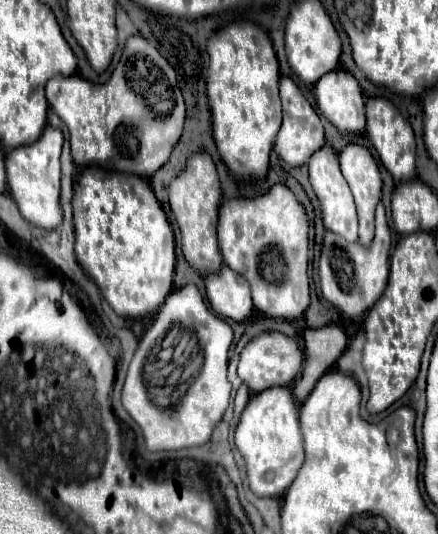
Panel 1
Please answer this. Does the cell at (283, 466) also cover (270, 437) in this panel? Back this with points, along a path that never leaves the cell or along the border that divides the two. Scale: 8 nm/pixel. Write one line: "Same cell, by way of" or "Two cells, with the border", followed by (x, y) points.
Same cell, by way of (268, 453)

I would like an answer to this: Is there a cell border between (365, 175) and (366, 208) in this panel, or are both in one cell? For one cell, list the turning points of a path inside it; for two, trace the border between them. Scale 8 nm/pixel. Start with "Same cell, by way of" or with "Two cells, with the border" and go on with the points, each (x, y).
Same cell, by way of (365, 191)

